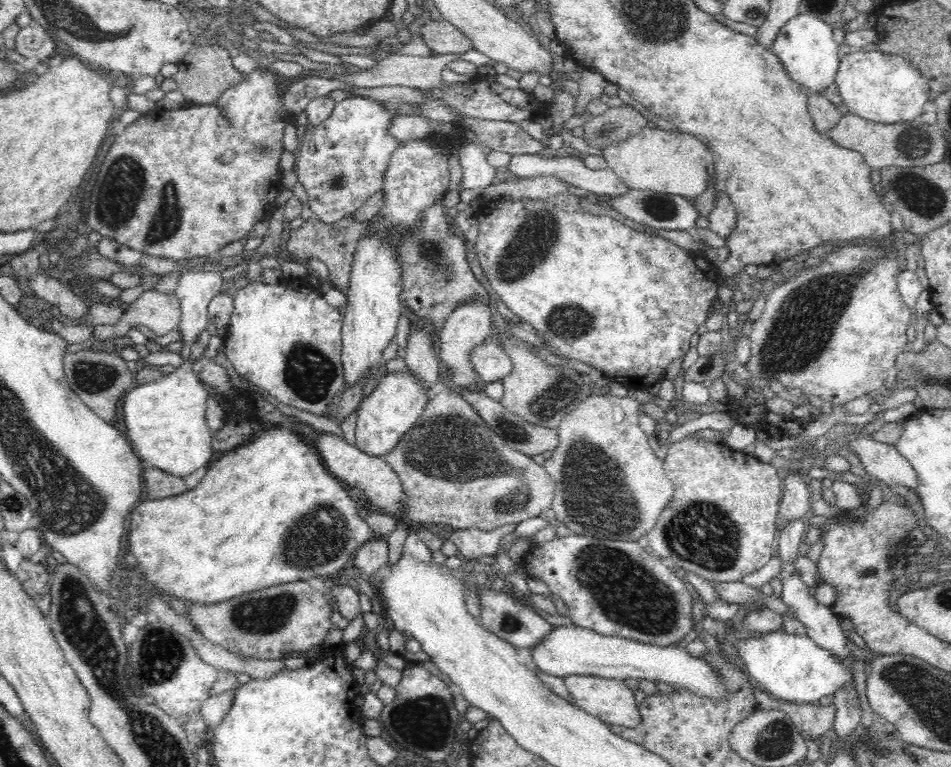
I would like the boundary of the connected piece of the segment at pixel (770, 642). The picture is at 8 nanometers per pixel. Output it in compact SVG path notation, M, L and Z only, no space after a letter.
M784 630L763 634L762 637L748 639L740 638L734 644L738 658L742 658L749 676L758 681L765 692L778 699L798 703L817 703L822 696L832 696L836 690L840 690L846 682L852 680L852 671L836 657L832 651L818 646L810 637L804 634L800 636L787 634Z

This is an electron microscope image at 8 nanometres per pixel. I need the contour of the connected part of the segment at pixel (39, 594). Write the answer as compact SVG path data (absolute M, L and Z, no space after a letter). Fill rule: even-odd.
M29 559L22 560L17 568L17 576L23 588L31 596L36 606L48 618L51 598L49 593L49 574L44 562L36 564Z

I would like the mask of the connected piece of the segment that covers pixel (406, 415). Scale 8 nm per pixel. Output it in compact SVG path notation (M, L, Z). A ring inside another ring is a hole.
M407 368L404 372L384 374L374 390L359 404L355 447L378 457L392 452L392 448L396 448L403 434L406 434L421 417L428 401L427 390L428 388L425 388Z

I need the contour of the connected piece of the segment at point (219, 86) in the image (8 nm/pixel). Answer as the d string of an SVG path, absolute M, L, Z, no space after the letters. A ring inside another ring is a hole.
M194 44L193 48L177 63L178 73L171 77L178 84L178 91L195 105L213 104L226 90L240 85L247 75L236 70L231 54L219 44Z

